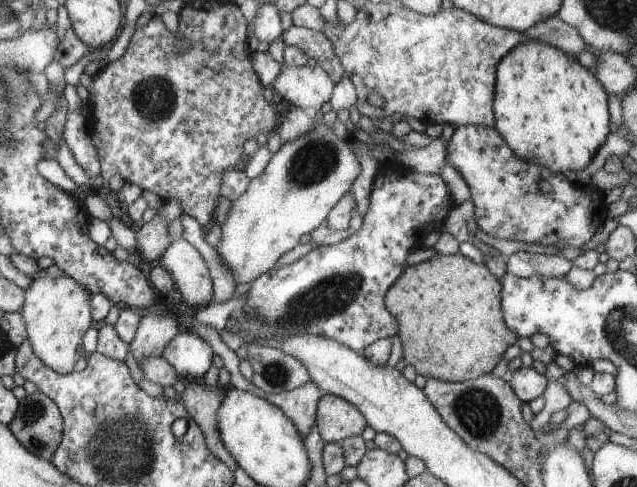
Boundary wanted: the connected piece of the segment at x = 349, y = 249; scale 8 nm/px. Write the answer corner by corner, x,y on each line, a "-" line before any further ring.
399,162
379,163
361,230
336,245
319,245
294,263
273,268
256,278
241,312
261,318
277,331
327,337
358,353
378,340
394,337
398,326
385,306
384,296
409,266
407,255
411,248
421,246
431,232
440,231
454,205
450,190
439,175
418,173

